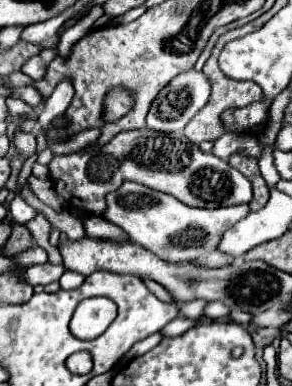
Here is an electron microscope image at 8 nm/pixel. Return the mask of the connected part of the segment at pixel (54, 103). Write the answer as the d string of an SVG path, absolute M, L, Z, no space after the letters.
M61 81L59 87L53 91L51 99L47 99L45 105L41 107L41 113L39 113L39 129L37 129L39 151L47 145L45 129L47 129L49 121L65 113L65 109L67 109L69 103L71 103L71 97L73 97L73 87L71 87L71 83L69 83L69 81Z

